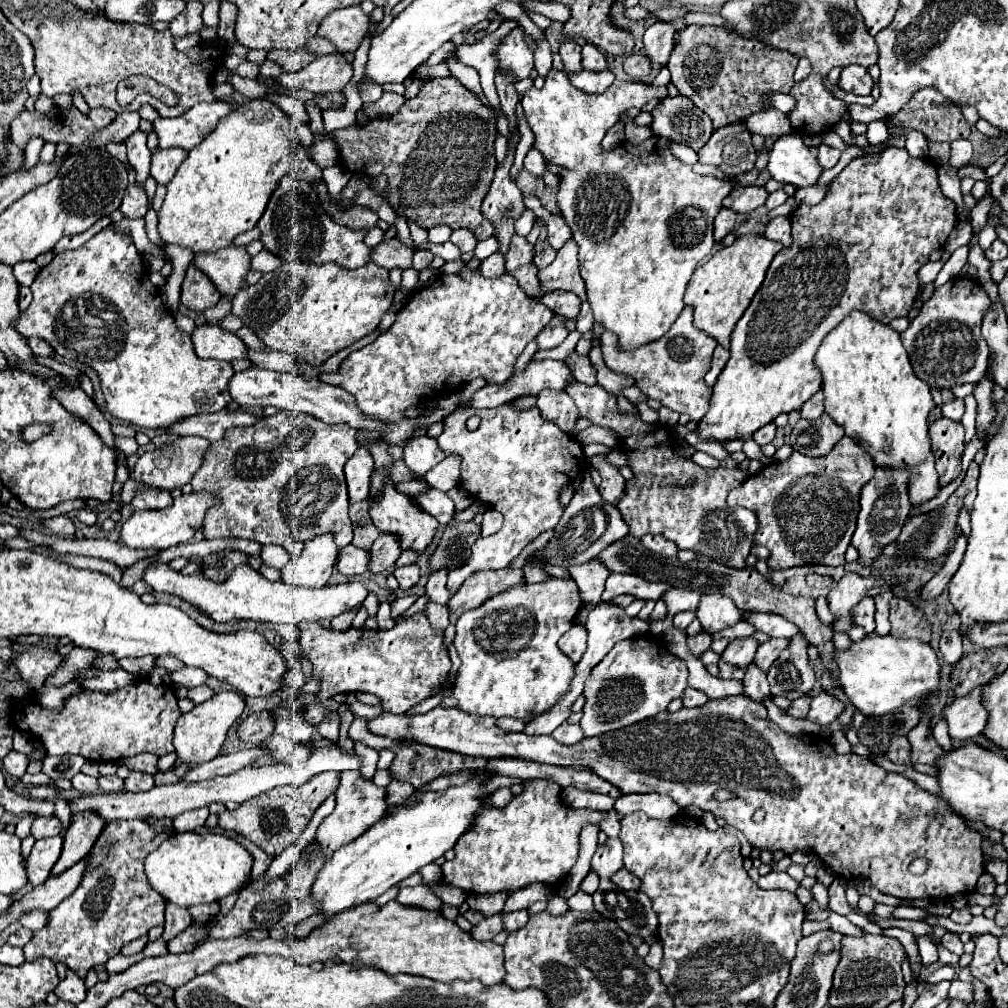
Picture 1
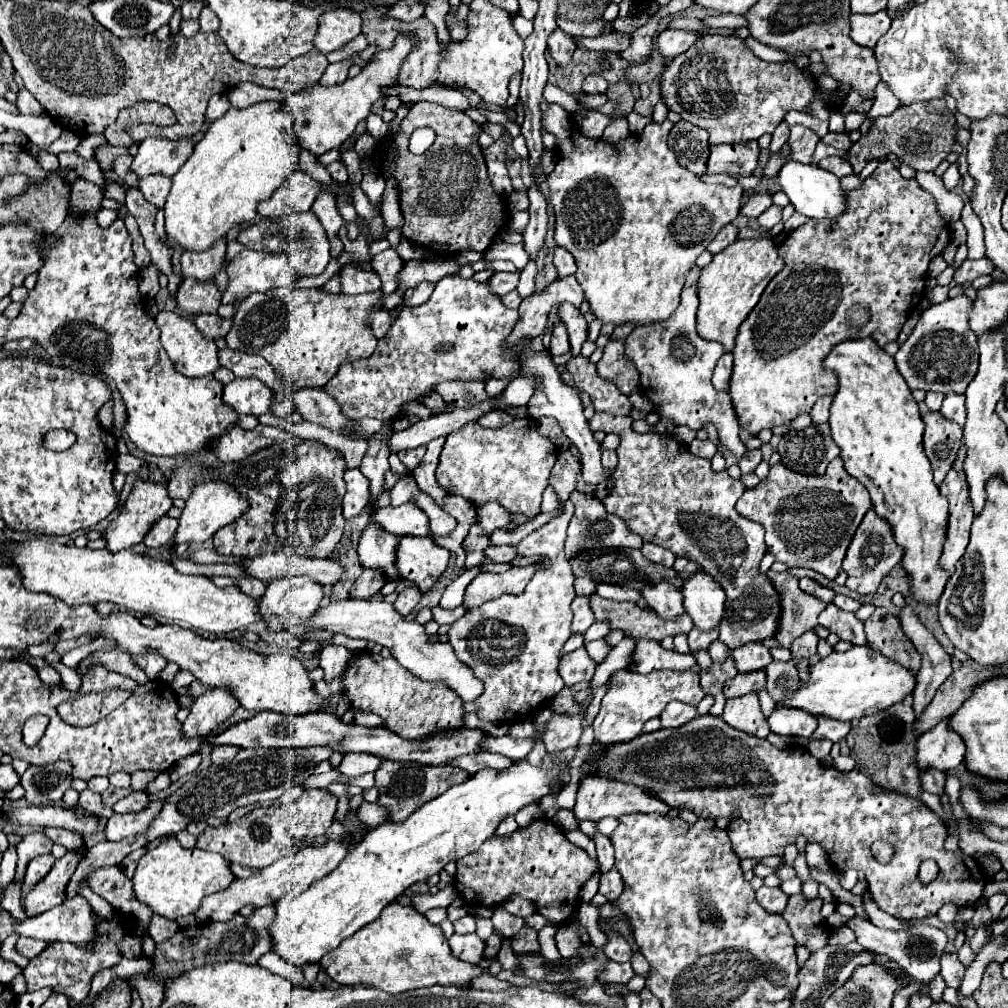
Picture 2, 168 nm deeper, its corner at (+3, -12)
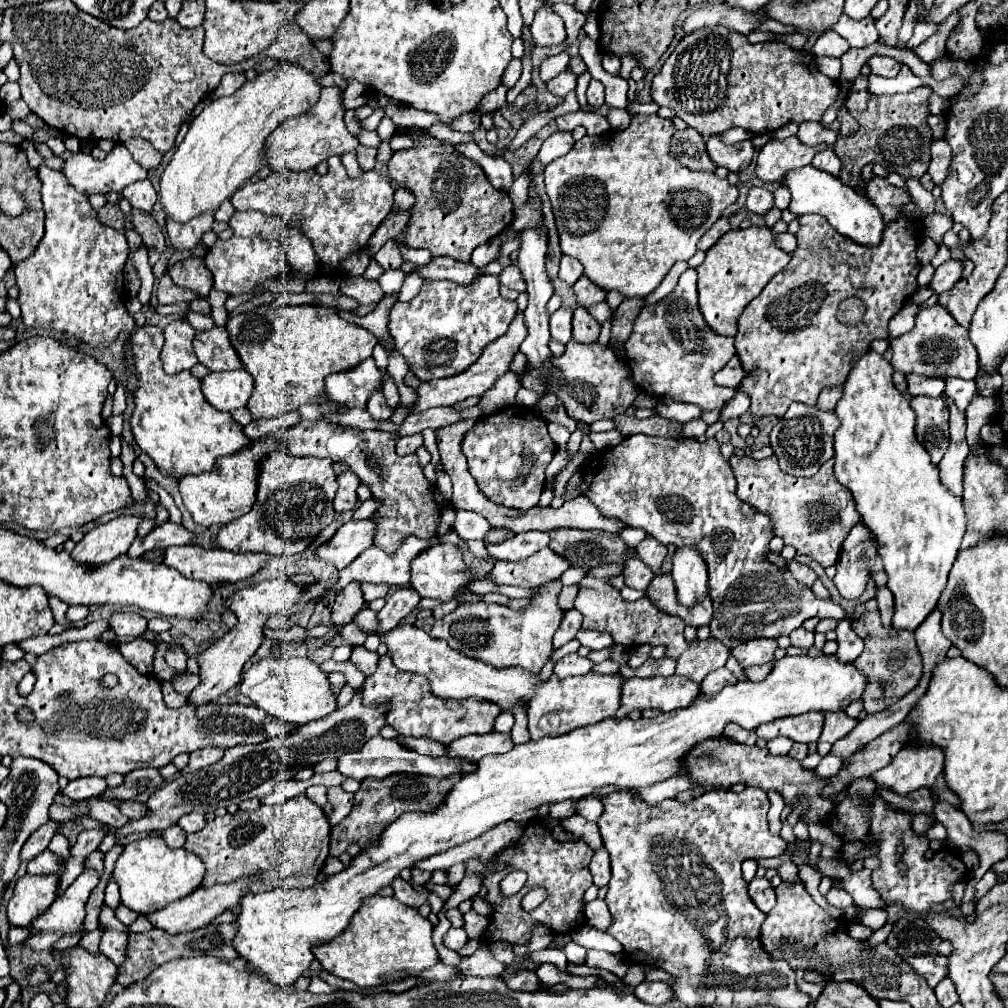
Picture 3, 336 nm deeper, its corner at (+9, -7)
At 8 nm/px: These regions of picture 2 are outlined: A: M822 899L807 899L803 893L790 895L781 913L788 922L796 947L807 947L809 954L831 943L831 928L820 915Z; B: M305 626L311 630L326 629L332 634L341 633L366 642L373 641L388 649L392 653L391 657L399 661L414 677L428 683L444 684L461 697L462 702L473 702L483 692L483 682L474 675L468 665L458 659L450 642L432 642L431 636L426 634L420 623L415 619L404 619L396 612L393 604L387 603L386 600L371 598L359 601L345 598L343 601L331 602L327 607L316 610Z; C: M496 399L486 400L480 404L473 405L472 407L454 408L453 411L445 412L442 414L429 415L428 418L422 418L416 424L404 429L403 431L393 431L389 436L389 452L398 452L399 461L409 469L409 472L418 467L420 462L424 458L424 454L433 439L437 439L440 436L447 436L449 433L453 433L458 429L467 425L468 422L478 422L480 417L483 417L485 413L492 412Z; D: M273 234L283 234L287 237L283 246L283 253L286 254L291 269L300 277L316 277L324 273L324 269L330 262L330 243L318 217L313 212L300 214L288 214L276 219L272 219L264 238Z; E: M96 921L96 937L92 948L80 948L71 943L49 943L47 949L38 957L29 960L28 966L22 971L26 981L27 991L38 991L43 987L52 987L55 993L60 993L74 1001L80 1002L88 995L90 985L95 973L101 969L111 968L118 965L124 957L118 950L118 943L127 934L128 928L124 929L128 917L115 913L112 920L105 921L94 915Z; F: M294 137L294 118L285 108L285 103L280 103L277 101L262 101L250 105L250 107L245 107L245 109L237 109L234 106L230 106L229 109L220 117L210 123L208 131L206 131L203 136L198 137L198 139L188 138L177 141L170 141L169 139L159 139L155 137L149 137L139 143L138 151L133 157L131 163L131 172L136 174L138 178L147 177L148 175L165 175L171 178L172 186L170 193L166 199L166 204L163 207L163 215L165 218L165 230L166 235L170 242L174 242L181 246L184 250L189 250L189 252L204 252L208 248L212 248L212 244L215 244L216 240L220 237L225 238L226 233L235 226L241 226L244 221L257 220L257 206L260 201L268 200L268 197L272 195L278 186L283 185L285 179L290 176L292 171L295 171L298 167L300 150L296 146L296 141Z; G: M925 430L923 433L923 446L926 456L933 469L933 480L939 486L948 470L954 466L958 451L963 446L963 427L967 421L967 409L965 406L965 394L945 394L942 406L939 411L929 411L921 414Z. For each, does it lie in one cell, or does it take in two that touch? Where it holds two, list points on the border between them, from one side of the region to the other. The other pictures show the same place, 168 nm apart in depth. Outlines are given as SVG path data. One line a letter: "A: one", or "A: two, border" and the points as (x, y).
A: one
B: one
C: two, border (426, 446), (421, 445), (415, 448), (402, 449), (398, 452)
D: one
E: one
F: two, border (195, 141), (191, 153), (170, 177)
G: two, border (938, 412), (956, 422), (962, 428)

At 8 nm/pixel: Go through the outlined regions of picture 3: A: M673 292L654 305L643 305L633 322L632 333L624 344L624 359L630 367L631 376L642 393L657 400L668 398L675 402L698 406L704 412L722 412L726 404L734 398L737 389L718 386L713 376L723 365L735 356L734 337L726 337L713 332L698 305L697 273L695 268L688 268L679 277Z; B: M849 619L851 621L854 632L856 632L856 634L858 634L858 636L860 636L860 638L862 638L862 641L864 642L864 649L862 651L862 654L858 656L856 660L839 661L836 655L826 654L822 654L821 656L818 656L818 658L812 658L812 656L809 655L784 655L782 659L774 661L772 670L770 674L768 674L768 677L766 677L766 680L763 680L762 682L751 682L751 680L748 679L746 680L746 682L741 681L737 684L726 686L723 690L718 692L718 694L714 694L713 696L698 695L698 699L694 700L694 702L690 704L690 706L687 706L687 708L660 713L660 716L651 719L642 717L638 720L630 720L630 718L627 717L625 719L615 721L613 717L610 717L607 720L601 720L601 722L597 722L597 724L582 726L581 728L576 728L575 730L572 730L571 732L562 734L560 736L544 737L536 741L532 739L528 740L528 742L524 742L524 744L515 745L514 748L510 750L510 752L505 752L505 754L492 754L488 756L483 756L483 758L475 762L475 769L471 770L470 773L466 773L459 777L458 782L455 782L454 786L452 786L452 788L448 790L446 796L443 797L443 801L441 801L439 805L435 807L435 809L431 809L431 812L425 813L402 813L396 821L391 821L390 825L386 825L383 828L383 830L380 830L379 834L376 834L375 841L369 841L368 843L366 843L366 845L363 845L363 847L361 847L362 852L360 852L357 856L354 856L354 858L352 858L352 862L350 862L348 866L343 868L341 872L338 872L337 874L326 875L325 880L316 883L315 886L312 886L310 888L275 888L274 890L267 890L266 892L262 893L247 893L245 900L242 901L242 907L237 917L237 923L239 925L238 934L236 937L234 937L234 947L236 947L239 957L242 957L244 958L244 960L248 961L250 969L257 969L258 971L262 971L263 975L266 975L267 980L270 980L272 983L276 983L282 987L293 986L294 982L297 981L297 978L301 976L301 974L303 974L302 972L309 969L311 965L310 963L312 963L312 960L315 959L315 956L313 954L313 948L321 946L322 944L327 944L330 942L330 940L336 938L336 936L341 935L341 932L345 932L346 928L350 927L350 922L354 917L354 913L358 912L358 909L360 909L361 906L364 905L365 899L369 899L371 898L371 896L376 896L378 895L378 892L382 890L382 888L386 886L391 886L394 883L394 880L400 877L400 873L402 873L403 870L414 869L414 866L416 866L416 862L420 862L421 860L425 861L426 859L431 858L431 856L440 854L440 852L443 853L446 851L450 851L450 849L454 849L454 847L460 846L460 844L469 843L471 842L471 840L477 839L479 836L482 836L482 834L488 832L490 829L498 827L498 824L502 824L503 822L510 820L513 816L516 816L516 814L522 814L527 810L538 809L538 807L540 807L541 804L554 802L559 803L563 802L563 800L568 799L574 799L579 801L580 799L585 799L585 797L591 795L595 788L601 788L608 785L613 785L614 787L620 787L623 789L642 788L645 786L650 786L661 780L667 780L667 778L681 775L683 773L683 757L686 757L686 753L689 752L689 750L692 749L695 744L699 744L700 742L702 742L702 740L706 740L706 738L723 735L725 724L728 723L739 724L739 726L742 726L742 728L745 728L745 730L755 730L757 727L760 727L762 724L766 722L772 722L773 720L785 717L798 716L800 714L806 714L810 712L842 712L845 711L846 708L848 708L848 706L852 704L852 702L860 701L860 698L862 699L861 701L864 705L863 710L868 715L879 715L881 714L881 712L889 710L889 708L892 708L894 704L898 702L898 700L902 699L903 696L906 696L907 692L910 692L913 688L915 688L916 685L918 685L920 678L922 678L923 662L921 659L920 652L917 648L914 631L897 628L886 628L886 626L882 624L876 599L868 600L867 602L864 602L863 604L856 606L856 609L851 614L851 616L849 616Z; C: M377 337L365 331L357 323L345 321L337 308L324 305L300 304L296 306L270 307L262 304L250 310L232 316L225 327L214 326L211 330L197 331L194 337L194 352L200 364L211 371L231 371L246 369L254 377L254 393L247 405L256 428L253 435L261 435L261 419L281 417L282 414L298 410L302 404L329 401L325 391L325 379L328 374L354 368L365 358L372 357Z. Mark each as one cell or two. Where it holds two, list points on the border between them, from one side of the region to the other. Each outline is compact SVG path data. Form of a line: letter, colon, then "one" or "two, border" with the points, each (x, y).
A: one
B: two, border (853, 661), (868, 678), (868, 684), (861, 698)
C: two, border (225, 327), (224, 329), (228, 334), (231, 346), (244, 368)

